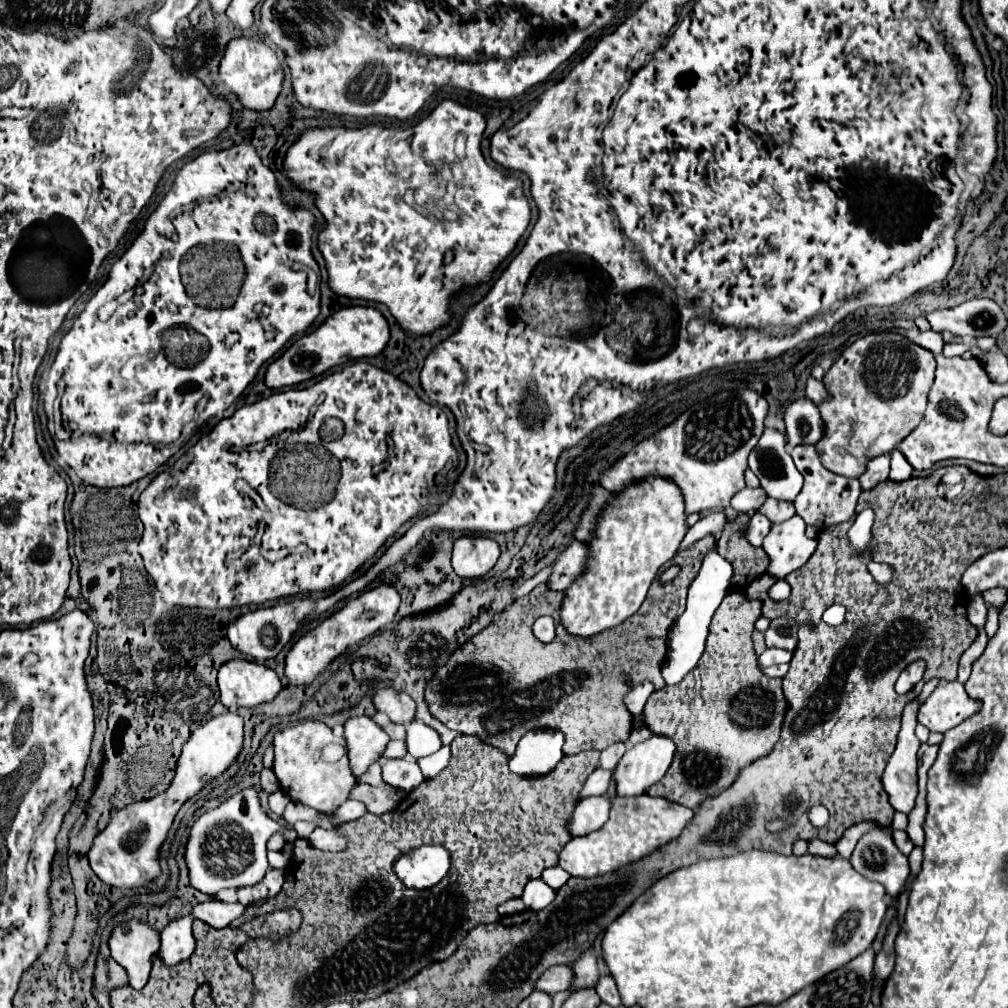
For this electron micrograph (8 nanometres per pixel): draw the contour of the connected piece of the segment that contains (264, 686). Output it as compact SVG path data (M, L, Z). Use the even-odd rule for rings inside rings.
M241 658L225 662L219 668L217 682L221 704L225 708L259 706L263 702L271 702L283 688L275 670Z

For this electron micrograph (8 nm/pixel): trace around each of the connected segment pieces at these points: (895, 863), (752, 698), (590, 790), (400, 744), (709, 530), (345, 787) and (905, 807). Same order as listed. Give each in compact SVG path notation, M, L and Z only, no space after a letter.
M877 828L861 836L849 862L867 880L883 884L889 896L895 896L909 876L907 856L895 846L891 832Z
M729 592L717 608L707 634L705 652L699 664L675 686L655 690L645 704L645 726L659 736L667 736L675 742L675 758L667 776L647 790L649 796L661 796L681 806L697 810L705 798L717 796L733 784L739 770L747 764L767 756L779 740L779 730L785 718L787 700L781 690L781 678L767 678L759 672L758 656L753 652L751 632L755 620L761 616L759 600L747 600L745 592Z
M595 770L587 782L583 784L578 801L581 801L587 797L595 796L596 790L600 791L599 795L602 795L602 785L609 785L613 772L609 770Z
M391 740L387 744L387 748L383 750L383 756L381 758L403 758L405 754L407 754L405 742L403 740Z
M713 512L713 514L707 514L703 516L695 526L689 528L685 540L681 542L681 550L689 548L691 544L695 544L697 540L701 540L703 536L707 534L715 534L715 532L721 532L727 524L727 516L723 512Z
M303 720L295 726L279 730L273 740L275 760L273 772L281 790L293 800L321 812L331 812L347 800L353 784L357 782L349 770L345 740L333 736L331 728L319 720Z
M919 700L905 706L897 748L891 754L881 778L889 802L897 812L911 812L917 798L917 750L921 742L915 736L915 726L919 706Z

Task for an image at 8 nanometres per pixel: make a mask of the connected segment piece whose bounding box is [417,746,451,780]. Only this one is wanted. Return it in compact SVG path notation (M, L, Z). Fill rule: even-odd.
M443 746L439 752L420 758L417 763L424 778L429 780L429 778L437 776L449 764L449 758L451 758L451 752L447 746Z

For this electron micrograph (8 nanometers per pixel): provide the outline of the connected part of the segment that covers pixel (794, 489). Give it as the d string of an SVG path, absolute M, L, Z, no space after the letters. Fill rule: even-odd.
M765 428L749 456L749 468L757 474L767 496L777 500L795 500L803 486L803 476L797 472L785 446L785 434Z

